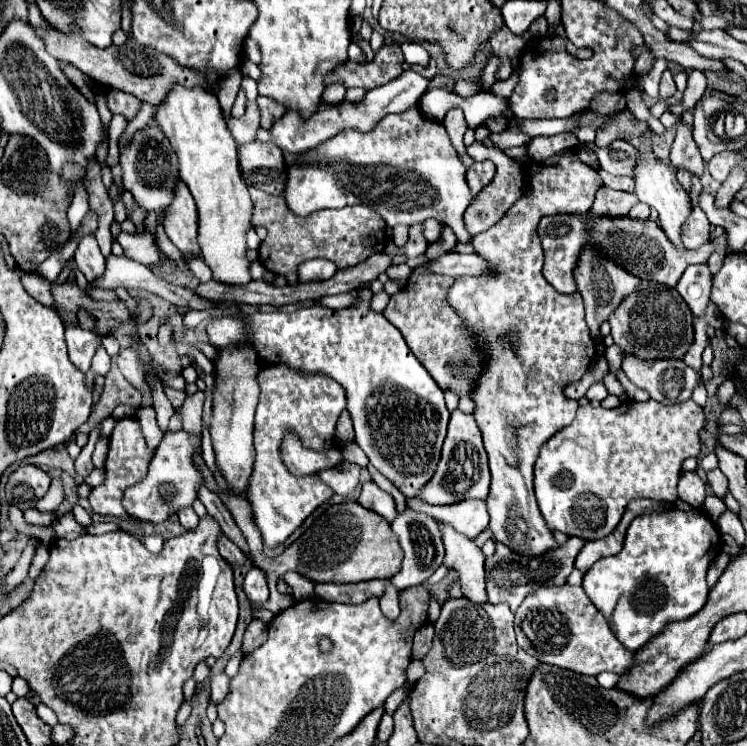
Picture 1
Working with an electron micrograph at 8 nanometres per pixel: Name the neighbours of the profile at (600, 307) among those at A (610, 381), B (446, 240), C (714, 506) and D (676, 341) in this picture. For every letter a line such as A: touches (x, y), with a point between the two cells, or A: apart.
A: apart
B: apart
C: apart
D: touches (623, 299)

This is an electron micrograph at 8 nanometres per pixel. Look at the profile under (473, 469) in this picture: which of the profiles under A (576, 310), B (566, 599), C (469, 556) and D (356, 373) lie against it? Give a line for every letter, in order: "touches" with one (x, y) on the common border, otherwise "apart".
A: touches (486, 453)
B: apart
C: apart
D: touches (441, 450)

